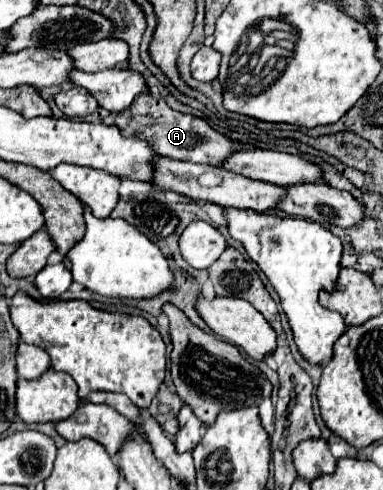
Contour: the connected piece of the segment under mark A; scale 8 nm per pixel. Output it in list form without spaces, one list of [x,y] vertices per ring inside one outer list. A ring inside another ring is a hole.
[[[141,93],[133,105],[127,111],[121,111],[115,119],[115,125],[123,131],[123,135],[139,135],[151,141],[155,145],[153,149],[161,153],[163,157],[179,159],[179,161],[191,161],[201,165],[213,165],[221,167],[231,153],[239,151],[239,143],[231,137],[215,131],[205,119],[195,115],[185,115],[175,109],[171,109],[163,99],[153,97],[151,93]]]

